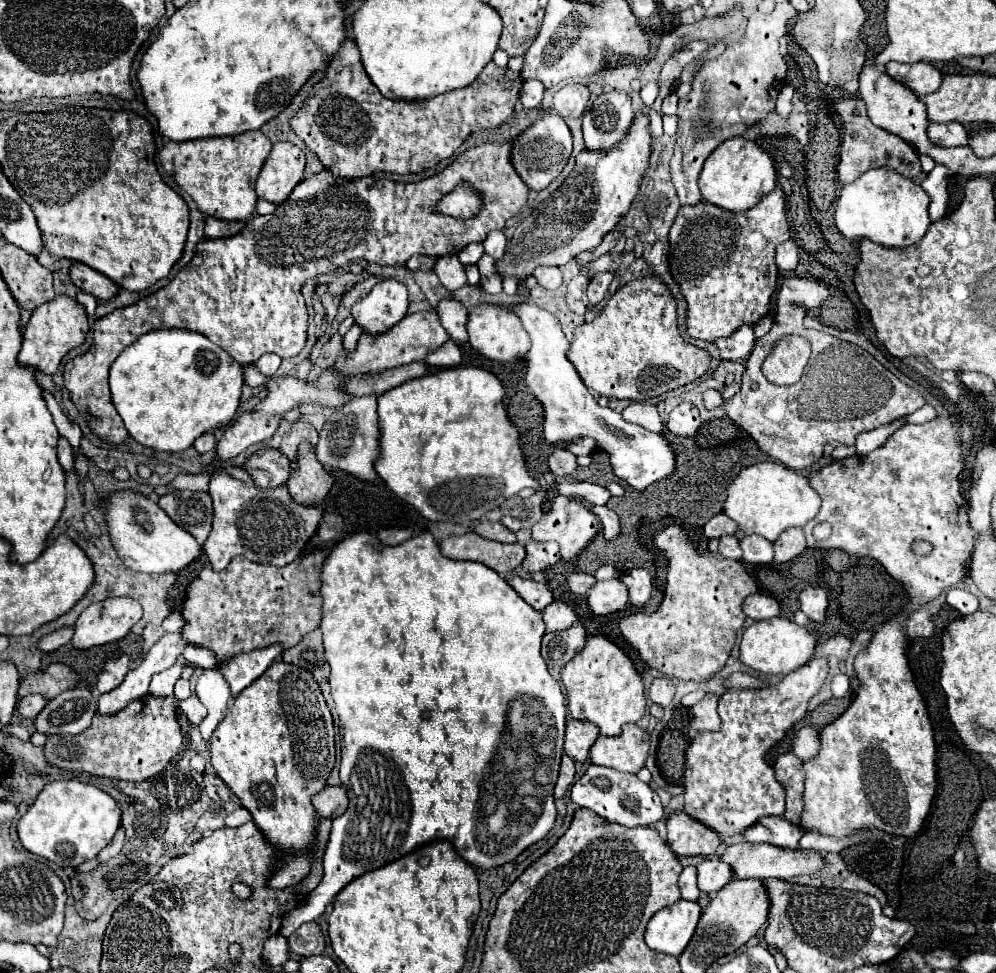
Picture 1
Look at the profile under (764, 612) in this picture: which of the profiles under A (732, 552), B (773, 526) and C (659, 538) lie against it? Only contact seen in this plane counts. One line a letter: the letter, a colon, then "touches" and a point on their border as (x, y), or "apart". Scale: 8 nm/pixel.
A: apart
B: apart
C: touches (743, 602)

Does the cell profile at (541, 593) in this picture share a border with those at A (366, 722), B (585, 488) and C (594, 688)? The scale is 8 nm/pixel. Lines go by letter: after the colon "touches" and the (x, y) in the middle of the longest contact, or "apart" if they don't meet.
A: touches (522, 597)
B: apart
C: apart

